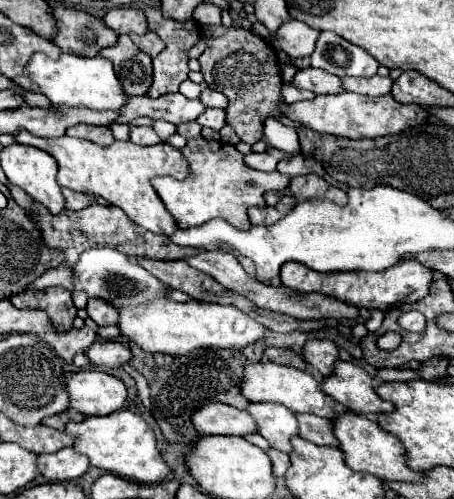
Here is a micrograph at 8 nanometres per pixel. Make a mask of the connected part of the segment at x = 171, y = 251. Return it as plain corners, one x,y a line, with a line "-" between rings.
34,203
34,211
36,211
36,223
40,225
40,231
44,233
44,241
48,241
48,245
56,245
58,249
64,249
66,253
66,265
72,265
72,261
76,261
78,253
82,253
84,249
92,247
92,245
106,245
106,247
114,247
126,255
144,255
150,259
184,259
192,253
200,253
198,249
192,247
180,247
174,245
166,235
156,235
150,233
138,225
134,225
118,207
104,207
104,205
90,205
86,209
80,211
68,211
64,209
58,215
48,213
42,205

